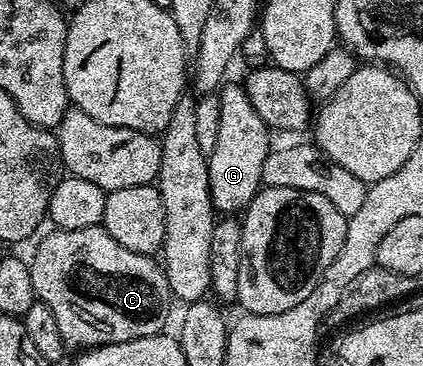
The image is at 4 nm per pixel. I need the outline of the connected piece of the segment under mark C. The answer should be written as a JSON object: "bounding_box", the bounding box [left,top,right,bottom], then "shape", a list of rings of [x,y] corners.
{"bounding_box":[30,226,174,349],"shape":[[[103,226],[90,229],[59,229],[51,232],[36,247],[30,258],[32,284],[36,298],[47,305],[50,313],[58,317],[58,333],[62,333],[69,348],[87,349],[122,341],[134,341],[138,337],[161,334],[168,323],[168,302],[174,296],[164,276],[164,268],[153,256],[134,253],[118,245]]]}

